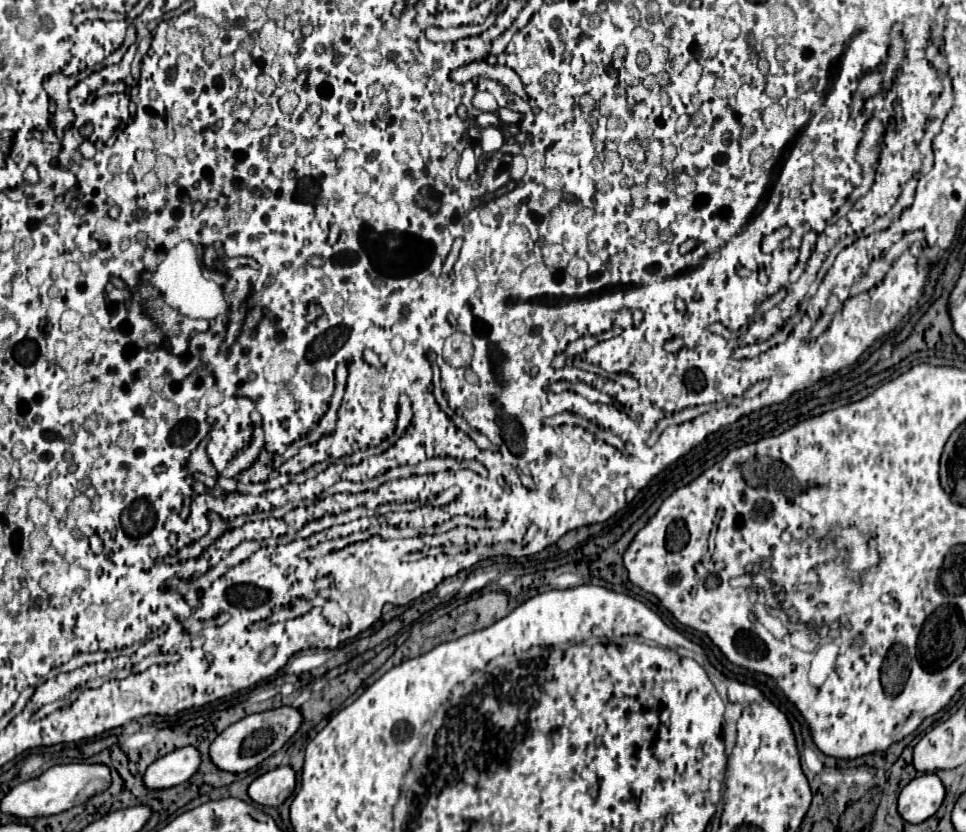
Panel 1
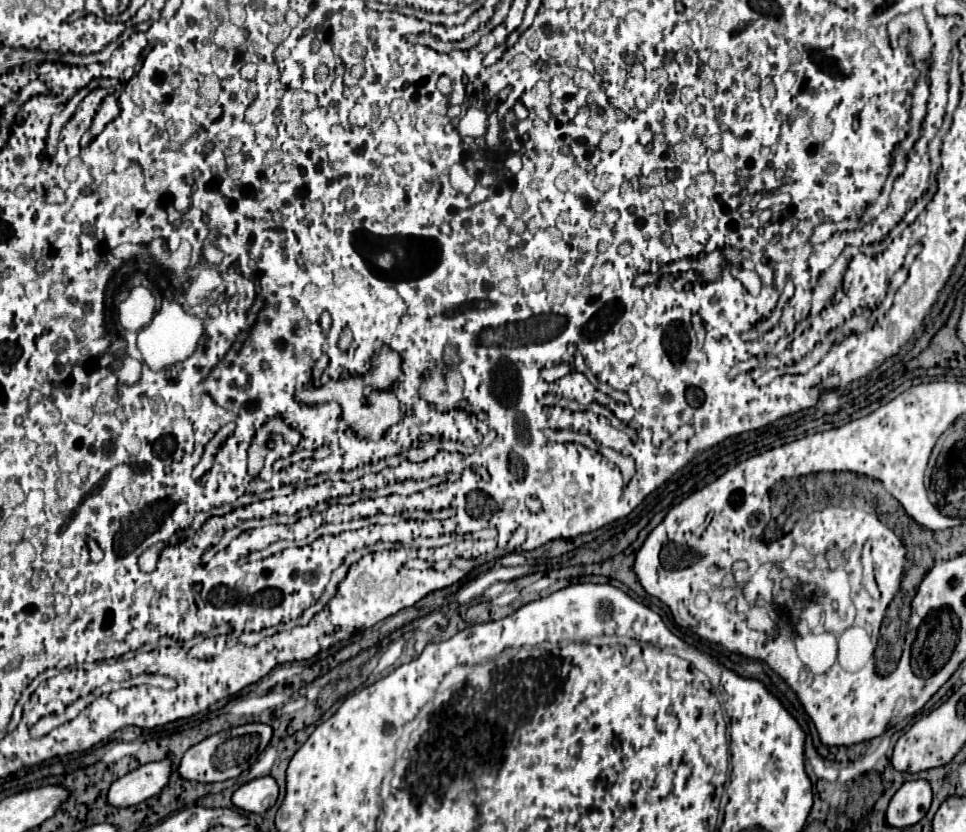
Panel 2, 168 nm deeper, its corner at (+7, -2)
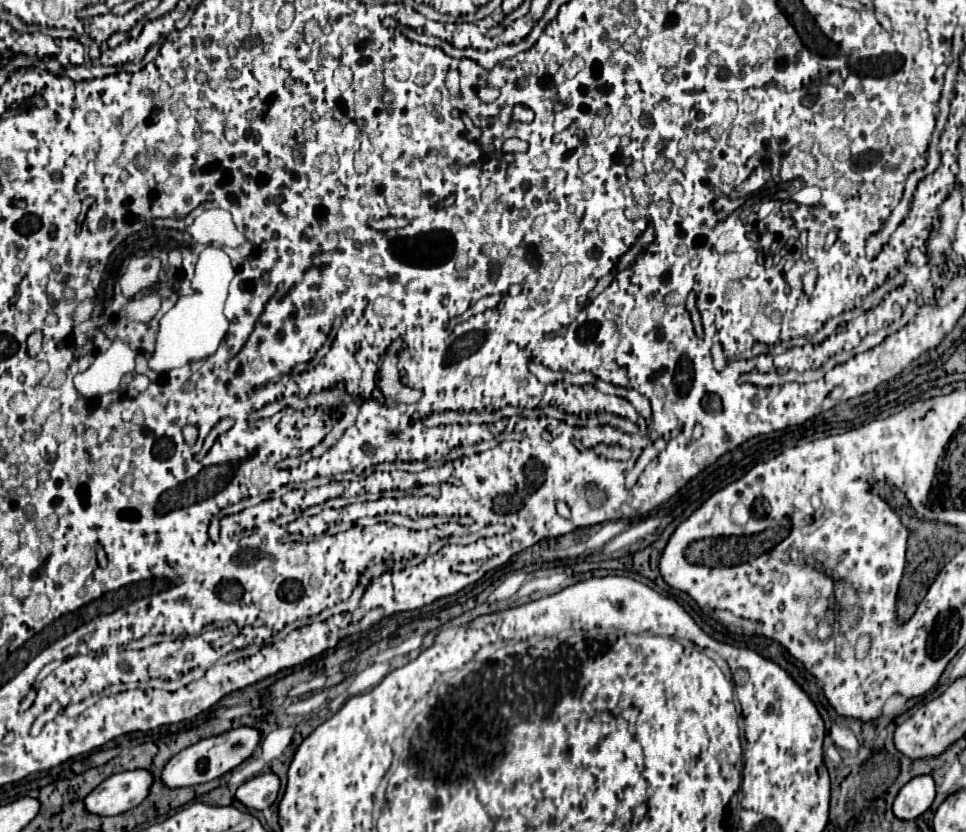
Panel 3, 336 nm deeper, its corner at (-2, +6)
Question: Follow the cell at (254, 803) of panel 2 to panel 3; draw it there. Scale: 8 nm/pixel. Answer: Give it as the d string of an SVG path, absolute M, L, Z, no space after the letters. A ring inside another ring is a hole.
M259 774L239 786L235 798L247 808L265 810L269 808L279 794L279 778L275 774Z

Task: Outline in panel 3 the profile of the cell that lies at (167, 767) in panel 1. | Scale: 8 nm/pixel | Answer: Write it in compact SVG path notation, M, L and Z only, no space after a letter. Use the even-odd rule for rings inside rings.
M147 770L119 772L101 782L91 794L85 796L83 804L89 814L97 816L117 816L123 814L147 796L151 786L151 774Z

